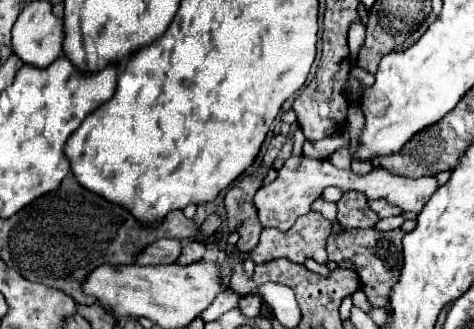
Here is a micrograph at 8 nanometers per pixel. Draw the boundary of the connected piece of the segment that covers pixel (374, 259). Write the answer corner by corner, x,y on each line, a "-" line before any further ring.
344,228
340,234
332,234
328,238
328,258
338,262
338,252
344,252
344,258
354,264
354,270
360,278
362,290
366,292
366,298
372,306
388,306
388,294
390,286
398,282
398,272
402,266
402,238
404,230
396,228
390,232
380,232
380,230
354,230
354,228

